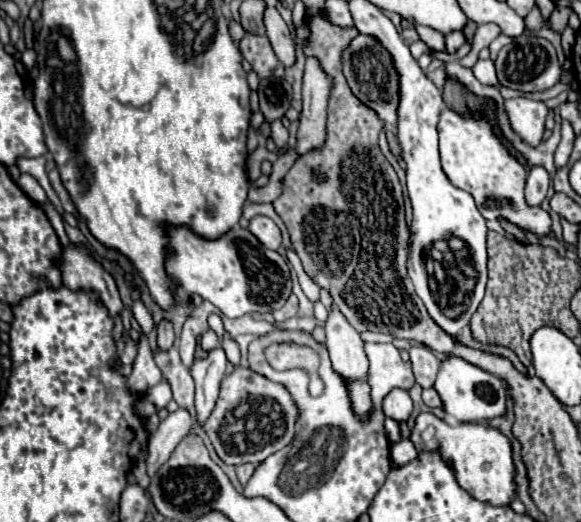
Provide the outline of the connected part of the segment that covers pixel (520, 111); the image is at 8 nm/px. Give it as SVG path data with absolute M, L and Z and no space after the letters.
M516 97L506 101L506 111L510 115L512 127L522 135L528 145L538 145L544 135L544 121L548 107L544 101L534 101L526 97Z

